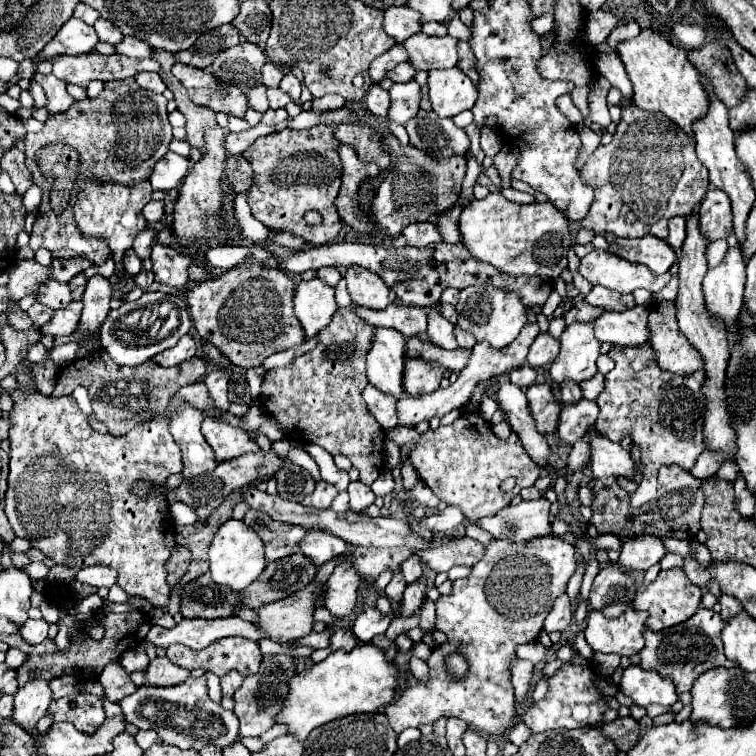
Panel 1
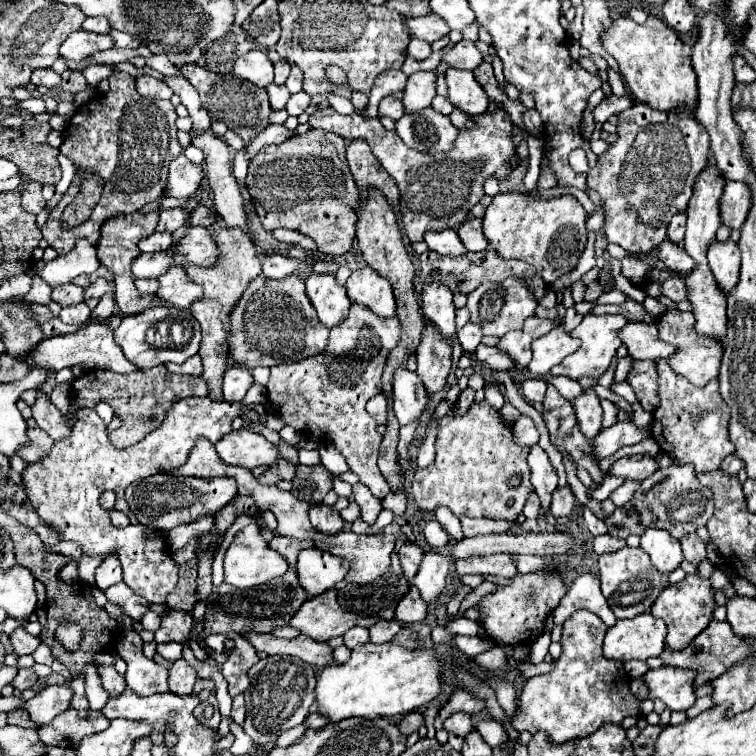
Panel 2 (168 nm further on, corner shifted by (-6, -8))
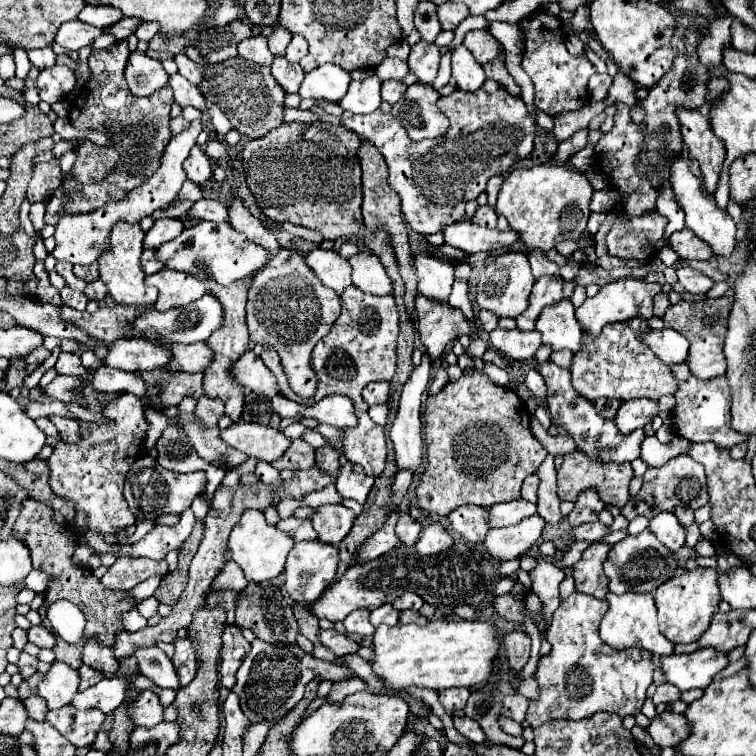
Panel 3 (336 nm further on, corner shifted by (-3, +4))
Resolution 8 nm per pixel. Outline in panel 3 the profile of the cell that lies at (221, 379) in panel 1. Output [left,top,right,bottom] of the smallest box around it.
[229,350,279,399]

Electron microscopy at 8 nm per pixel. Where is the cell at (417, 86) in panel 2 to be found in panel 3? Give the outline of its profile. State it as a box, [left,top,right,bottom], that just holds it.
[407,40,441,84]

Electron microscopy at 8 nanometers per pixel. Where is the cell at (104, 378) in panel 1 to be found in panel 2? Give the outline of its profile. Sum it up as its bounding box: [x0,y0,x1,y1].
[72,366,208,448]

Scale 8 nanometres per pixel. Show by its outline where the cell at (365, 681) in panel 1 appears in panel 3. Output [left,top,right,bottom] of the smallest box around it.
[371,620,499,694]

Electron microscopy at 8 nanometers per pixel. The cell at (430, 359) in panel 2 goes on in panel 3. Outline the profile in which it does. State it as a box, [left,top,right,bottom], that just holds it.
[415,294,469,360]

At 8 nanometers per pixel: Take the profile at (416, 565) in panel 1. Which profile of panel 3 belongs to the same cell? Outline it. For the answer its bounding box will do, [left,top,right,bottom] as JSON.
[395,512,421,548]

